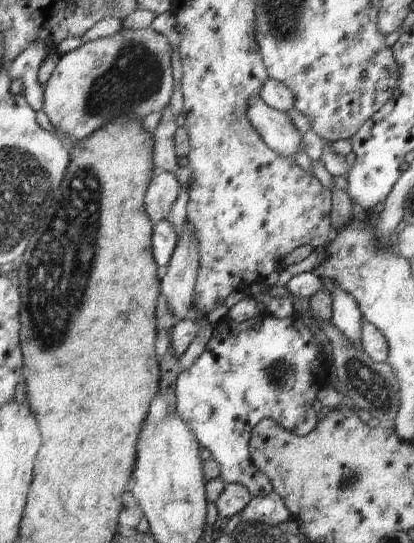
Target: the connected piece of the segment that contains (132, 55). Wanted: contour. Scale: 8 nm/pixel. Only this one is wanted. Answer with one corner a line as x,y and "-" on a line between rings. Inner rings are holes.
152,28
126,29
124,34
117,32
112,36
98,38
81,44
76,49
60,56
55,71
44,85
43,111
54,131
60,138
82,140
93,131
115,118
131,116
141,121
146,115
162,112
169,106
174,90
171,74
172,47
167,38

